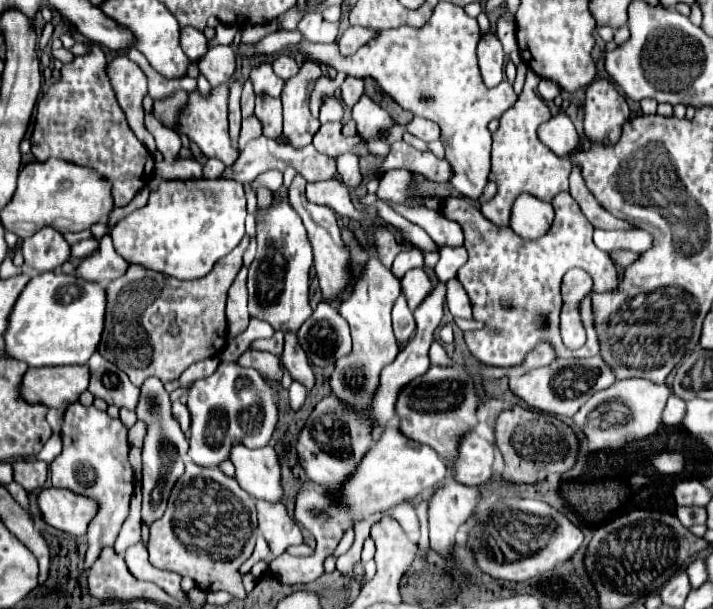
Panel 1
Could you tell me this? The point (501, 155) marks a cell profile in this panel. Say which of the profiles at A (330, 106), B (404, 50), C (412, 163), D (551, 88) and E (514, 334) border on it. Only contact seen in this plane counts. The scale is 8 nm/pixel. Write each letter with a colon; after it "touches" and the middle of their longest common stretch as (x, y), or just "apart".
A: apart
B: touches (490, 155)
C: apart
D: touches (538, 92)
E: touches (490, 220)

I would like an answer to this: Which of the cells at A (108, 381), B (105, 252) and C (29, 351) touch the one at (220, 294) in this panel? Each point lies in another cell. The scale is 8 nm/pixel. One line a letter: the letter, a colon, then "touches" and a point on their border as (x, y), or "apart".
A: touches (119, 368)
B: touches (120, 276)
C: touches (104, 317)

